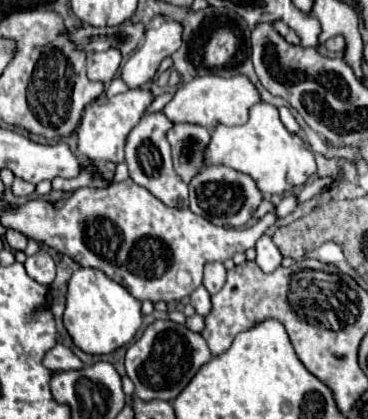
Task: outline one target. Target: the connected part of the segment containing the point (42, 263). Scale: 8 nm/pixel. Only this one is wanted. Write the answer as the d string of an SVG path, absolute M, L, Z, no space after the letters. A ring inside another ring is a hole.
M39 248L37 254L33 254L33 256L29 256L25 260L25 270L35 282L49 286L55 280L57 264L55 264L55 260L49 256L49 252L45 248Z

